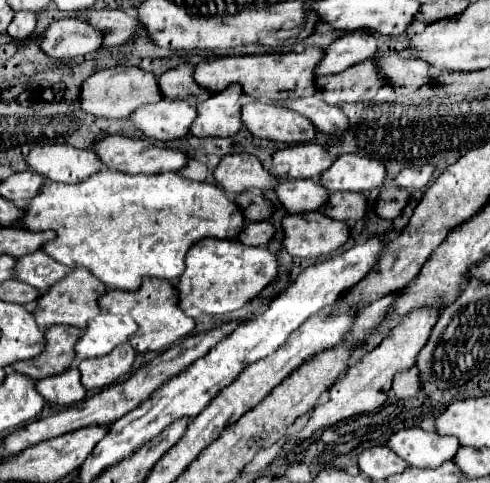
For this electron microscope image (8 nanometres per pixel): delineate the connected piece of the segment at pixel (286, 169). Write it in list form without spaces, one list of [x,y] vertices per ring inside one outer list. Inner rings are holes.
[[[304,143],[276,151],[270,173],[282,179],[318,179],[330,165],[332,157],[322,145]]]

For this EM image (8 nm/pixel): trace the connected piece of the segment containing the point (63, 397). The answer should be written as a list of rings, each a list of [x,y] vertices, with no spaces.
[[[76,365],[66,371],[36,381],[36,391],[48,401],[56,405],[72,405],[86,397],[86,389],[80,383],[80,371]]]

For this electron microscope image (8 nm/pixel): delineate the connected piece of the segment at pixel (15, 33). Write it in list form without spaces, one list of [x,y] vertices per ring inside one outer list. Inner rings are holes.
[[[18,11],[8,27],[8,33],[16,39],[24,39],[28,35],[32,35],[36,29],[36,15],[34,11]]]

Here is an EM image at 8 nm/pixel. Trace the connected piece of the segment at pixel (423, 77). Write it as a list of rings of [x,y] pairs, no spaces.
[[[382,55],[376,59],[376,67],[388,73],[388,81],[394,85],[430,85],[430,65],[422,59],[398,59],[398,55]]]

